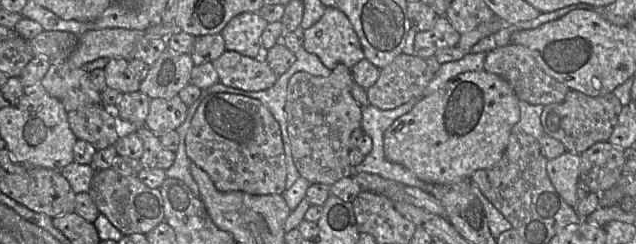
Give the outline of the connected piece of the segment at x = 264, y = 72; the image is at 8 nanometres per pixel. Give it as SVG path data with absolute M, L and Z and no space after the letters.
M226 50L212 64L220 83L245 91L267 90L278 79L278 75L263 57L250 58L236 51Z

